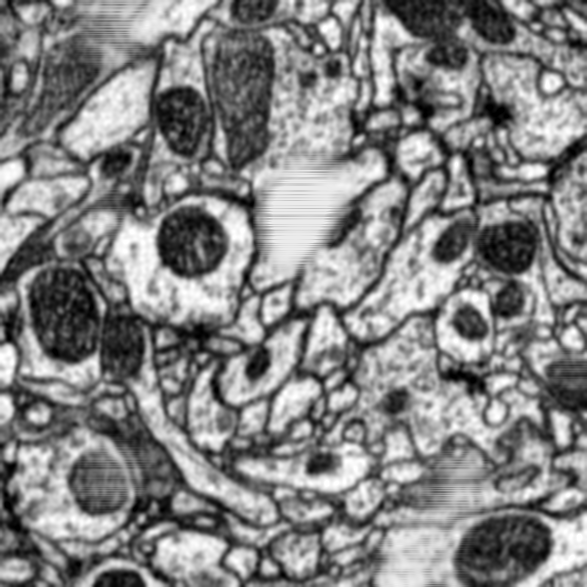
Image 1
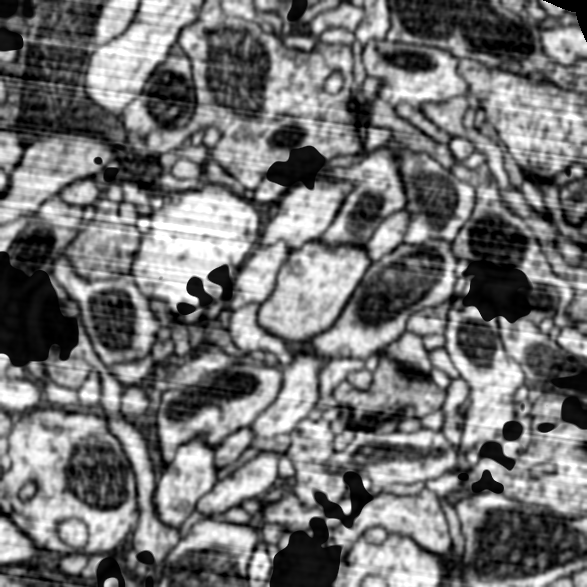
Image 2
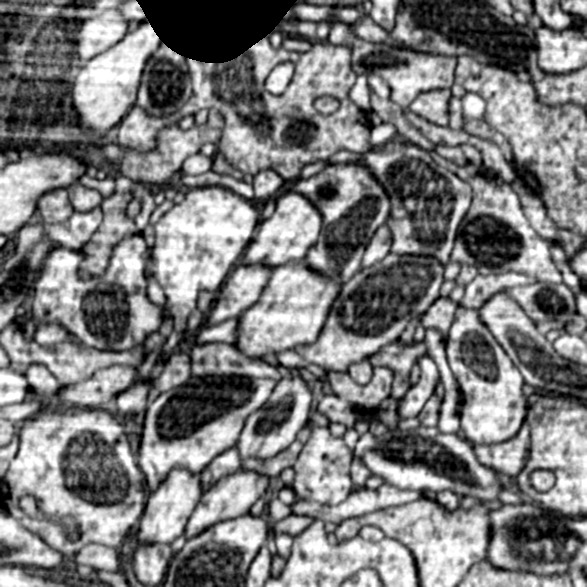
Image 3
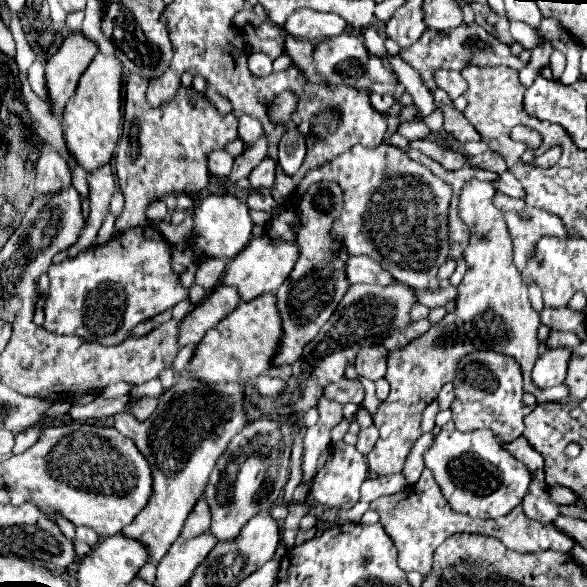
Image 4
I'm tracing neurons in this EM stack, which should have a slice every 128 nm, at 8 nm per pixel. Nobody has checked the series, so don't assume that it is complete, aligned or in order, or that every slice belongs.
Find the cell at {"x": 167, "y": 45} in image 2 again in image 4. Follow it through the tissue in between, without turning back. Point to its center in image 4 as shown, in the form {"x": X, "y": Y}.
{"x": 92, "y": 125}

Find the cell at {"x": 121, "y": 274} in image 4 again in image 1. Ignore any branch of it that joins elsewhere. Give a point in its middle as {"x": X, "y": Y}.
{"x": 129, "y": 352}

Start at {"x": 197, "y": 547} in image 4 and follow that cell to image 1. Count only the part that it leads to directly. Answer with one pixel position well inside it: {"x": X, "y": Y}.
{"x": 293, "y": 401}

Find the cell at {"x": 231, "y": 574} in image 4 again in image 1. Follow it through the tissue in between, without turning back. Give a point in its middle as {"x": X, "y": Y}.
{"x": 195, "y": 556}

